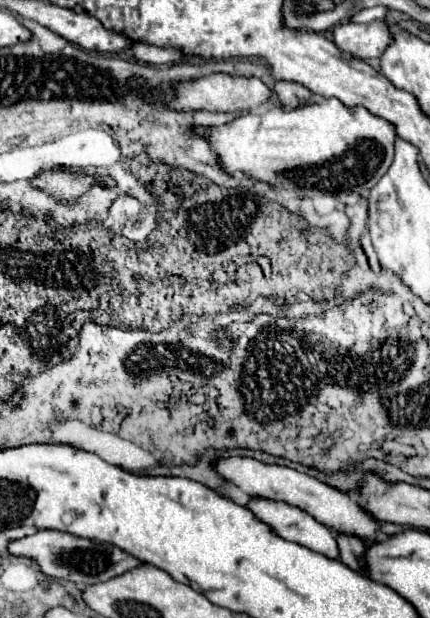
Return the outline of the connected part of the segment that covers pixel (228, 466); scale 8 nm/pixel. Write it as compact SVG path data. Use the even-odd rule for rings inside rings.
M220 457L212 463L212 467L216 469L216 473L222 479L240 487L244 493L248 493L252 497L268 497L268 499L290 503L290 505L300 507L302 511L310 513L316 521L320 521L328 529L336 531L336 527L344 527L344 531L356 531L356 535L366 537L368 543L372 543L376 539L378 521L372 519L372 515L364 515L364 511L360 511L358 501L354 501L350 495L346 495L306 473L300 473L300 471L284 467L284 465L262 463L252 457L228 457L228 459Z

